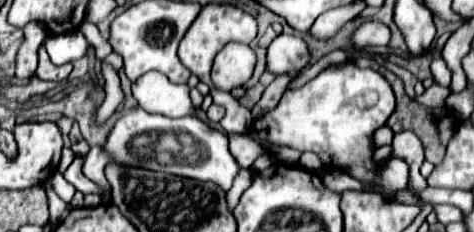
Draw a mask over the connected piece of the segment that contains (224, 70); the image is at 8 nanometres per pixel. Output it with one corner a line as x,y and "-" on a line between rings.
226,43
214,59
212,81
216,87
230,91
232,87
244,85
256,67
256,53
248,43

